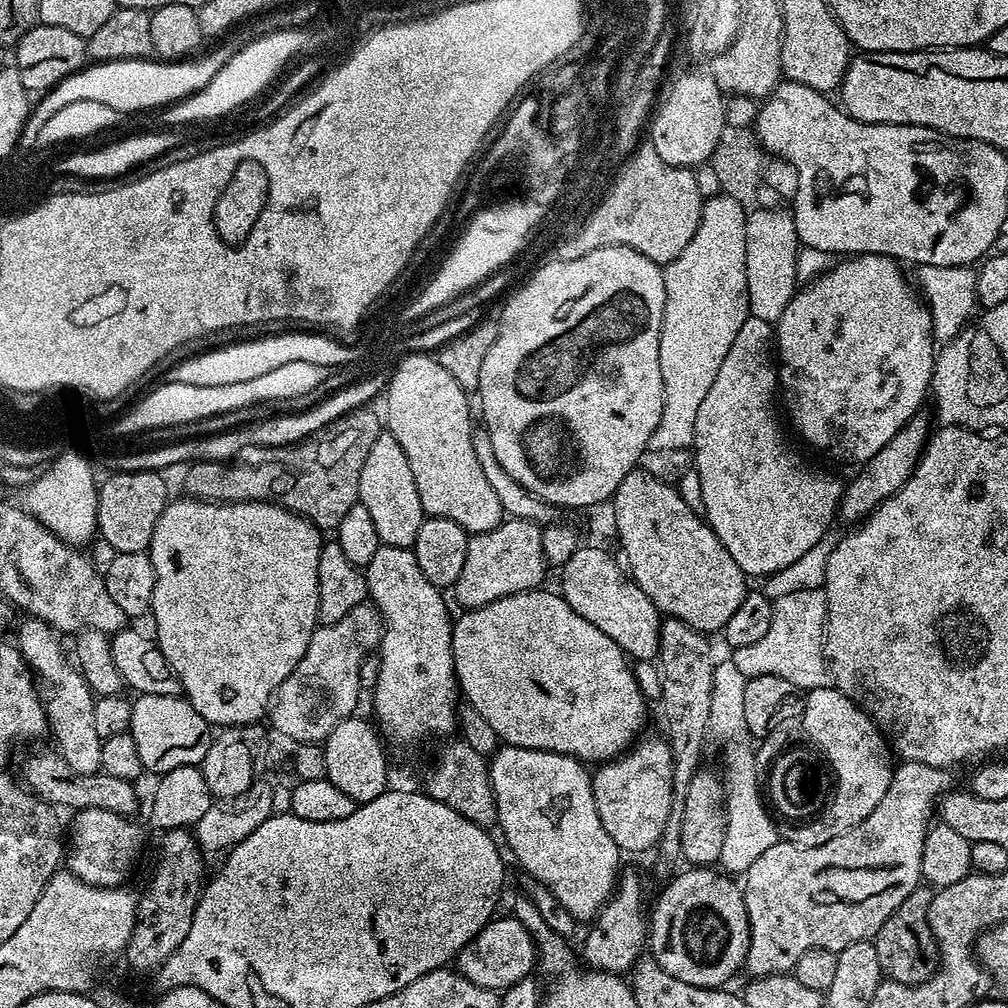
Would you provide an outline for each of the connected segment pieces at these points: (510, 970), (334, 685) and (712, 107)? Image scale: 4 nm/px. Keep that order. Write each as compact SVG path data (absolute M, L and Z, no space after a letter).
M502 916L489 920L488 925L456 955L454 961L455 971L474 982L474 986L489 988L494 993L514 986L514 982L522 978L532 976L538 964L536 944L530 930L526 930L526 926L522 926L522 922L518 922L515 916Z
M365 602L354 606L346 618L338 618L333 624L320 624L310 638L310 646L306 646L306 654L302 654L302 662L294 666L290 678L278 686L270 701L270 720L285 736L296 744L320 744L338 726L338 722L347 720L357 711L356 703L360 700L362 689L358 682L358 670L362 670L362 662L373 655L380 647L380 639L384 633L384 622L375 604Z
M704 71L678 77L664 94L650 116L650 143L654 150L658 150L662 162L670 162L670 166L695 169L709 163L725 126L725 93L721 92L712 75Z

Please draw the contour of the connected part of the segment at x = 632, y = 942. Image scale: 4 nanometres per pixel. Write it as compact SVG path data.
M627 872L619 877L615 892L596 913L590 924L592 929L584 936L583 963L598 972L624 974L635 969L636 961L645 951L649 939L646 908L644 912L644 888L640 885L638 873Z

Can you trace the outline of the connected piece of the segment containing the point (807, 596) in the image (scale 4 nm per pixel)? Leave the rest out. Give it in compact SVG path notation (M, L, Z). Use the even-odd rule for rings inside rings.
M823 587L778 598L772 606L769 632L751 646L731 649L730 658L746 677L774 674L774 678L786 678L796 690L826 687L830 684L828 663L824 660L827 618L828 603Z

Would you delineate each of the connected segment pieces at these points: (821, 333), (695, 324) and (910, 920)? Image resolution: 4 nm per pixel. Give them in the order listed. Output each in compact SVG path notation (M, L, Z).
M866 254L865 256L853 255L851 258L844 258L841 264L833 263L831 267L820 273L815 279L807 281L795 293L782 312L780 319L774 324L774 352L778 357L778 388L784 392L784 408L792 415L792 424L796 427L796 432L812 448L817 448L820 452L829 452L832 456L845 456L848 460L860 460L866 462L906 422L910 417L917 415L921 411L920 403L924 400L924 395L929 395L932 386L932 371L936 365L936 353L938 351L937 341L934 339L932 328L932 316L928 310L928 305L918 295L917 289L911 284L904 284L904 276L900 273L901 265L888 256L878 254Z
M717 194L704 201L702 218L698 222L698 230L694 230L694 238L686 242L686 250L678 254L669 264L663 265L664 285L666 286L666 306L664 321L660 331L658 346L658 362L662 370L662 386L664 401L662 402L662 418L658 418L658 426L654 434L650 434L648 448L656 452L680 452L692 448L694 442L694 421L698 419L698 409L710 386L714 386L714 378L722 367L722 358L730 351L734 338L738 338L738 330L742 322L749 318L746 284L746 226L749 213L734 198Z
M931 887L915 888L906 902L902 902L902 906L898 906L898 910L894 910L886 922L882 922L874 943L878 950L880 971L887 979L899 984L925 984L940 967L940 947L936 944L936 936L928 921L933 895Z

